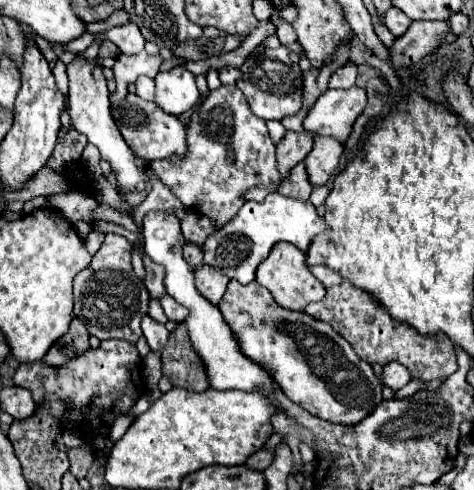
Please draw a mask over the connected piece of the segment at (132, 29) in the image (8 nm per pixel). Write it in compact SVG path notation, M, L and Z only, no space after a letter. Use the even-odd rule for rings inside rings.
M131 22L98 33L94 41L101 43L106 39L111 40L113 44L117 44L119 50L121 50L123 54L129 54L129 56L131 56L131 54L139 54L139 52L145 48L145 38L141 36L139 26L137 26L137 24L131 24Z

